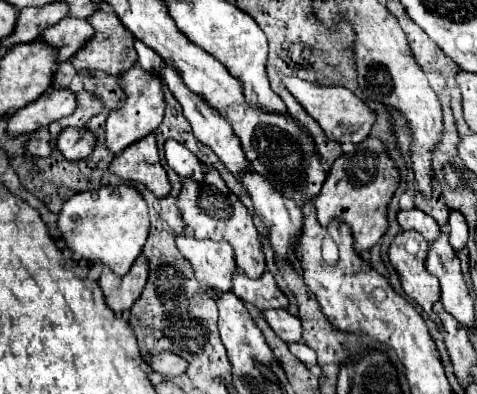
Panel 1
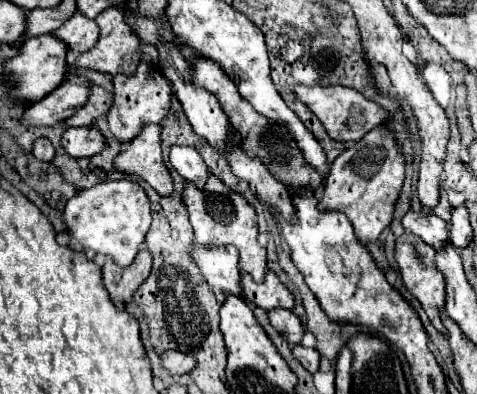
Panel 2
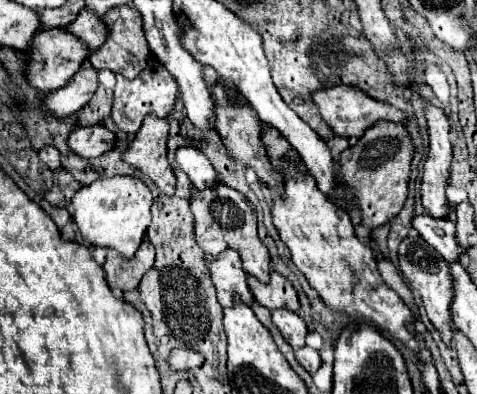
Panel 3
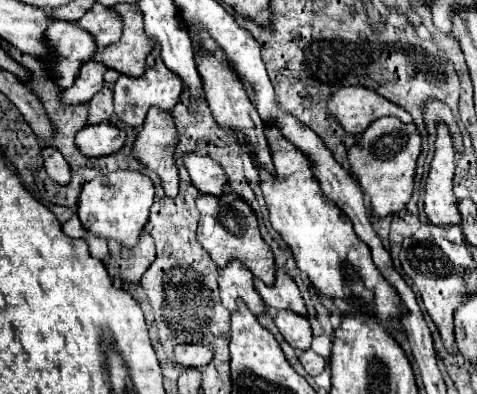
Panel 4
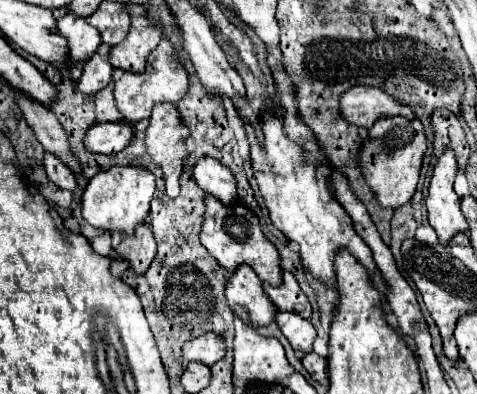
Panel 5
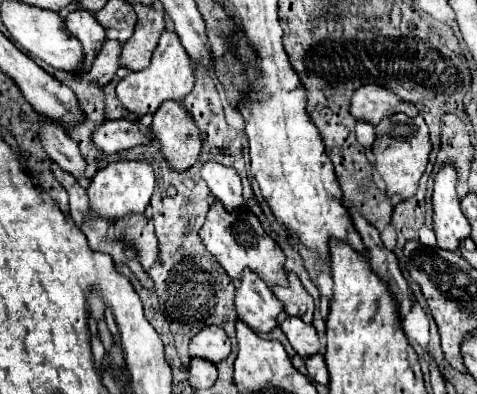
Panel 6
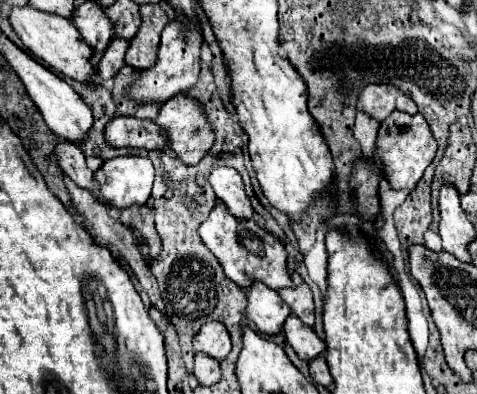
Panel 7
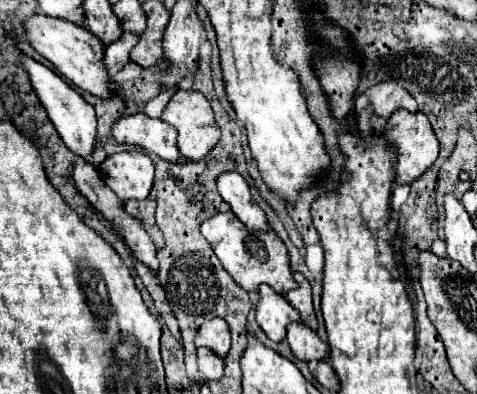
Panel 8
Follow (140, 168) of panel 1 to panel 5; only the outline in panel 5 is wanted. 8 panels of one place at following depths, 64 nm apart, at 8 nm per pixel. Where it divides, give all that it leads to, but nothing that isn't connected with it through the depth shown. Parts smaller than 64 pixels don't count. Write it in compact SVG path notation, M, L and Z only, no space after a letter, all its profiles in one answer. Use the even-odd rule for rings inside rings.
M156 104L146 130L148 154L164 170L166 190L170 198L180 194L178 178L182 174L184 158L188 156L188 128L180 120L180 112L174 104Z

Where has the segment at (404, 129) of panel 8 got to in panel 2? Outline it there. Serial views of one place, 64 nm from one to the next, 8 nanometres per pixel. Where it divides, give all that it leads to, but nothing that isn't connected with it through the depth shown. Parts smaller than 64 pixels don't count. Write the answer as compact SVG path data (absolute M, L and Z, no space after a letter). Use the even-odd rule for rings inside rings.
M388 126L372 128L360 142L346 148L330 166L328 182L320 196L320 210L344 212L360 240L376 240L392 222L394 206L406 178L406 158L400 152L394 130Z

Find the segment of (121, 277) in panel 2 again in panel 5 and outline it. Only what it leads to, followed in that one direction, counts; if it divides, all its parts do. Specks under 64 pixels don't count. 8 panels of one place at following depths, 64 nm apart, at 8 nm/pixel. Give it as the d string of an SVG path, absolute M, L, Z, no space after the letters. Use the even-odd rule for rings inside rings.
M138 224L132 236L112 234L112 248L126 258L136 274L144 274L156 256L156 240L152 236L150 224Z

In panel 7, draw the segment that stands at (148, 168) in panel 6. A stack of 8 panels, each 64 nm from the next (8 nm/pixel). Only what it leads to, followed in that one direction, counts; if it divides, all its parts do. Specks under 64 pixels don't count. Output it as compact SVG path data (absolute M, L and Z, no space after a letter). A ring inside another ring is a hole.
M116 156L98 168L96 180L102 196L122 210L132 204L146 204L154 182L154 166L144 156Z

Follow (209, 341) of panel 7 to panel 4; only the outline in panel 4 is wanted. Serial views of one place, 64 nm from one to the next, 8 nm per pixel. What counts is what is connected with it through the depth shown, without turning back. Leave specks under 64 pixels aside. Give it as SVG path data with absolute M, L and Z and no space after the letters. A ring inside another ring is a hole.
M180 344L174 348L174 356L184 368L204 368L212 360L212 348L202 344Z

